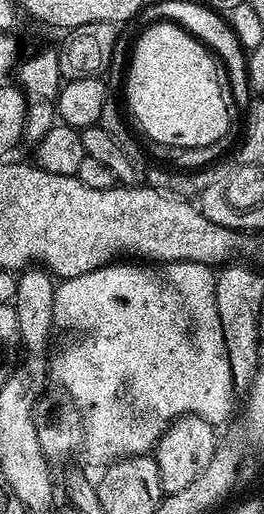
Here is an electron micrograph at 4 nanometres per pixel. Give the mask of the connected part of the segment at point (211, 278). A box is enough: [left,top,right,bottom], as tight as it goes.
[50,261,234,463]

